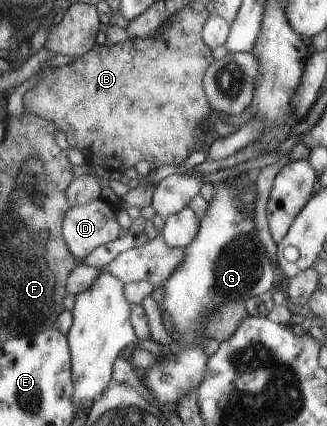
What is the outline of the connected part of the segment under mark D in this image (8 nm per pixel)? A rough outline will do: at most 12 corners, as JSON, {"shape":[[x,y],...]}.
{"shape":[[100,197],[68,209],[64,236],[83,260],[122,227]]}

